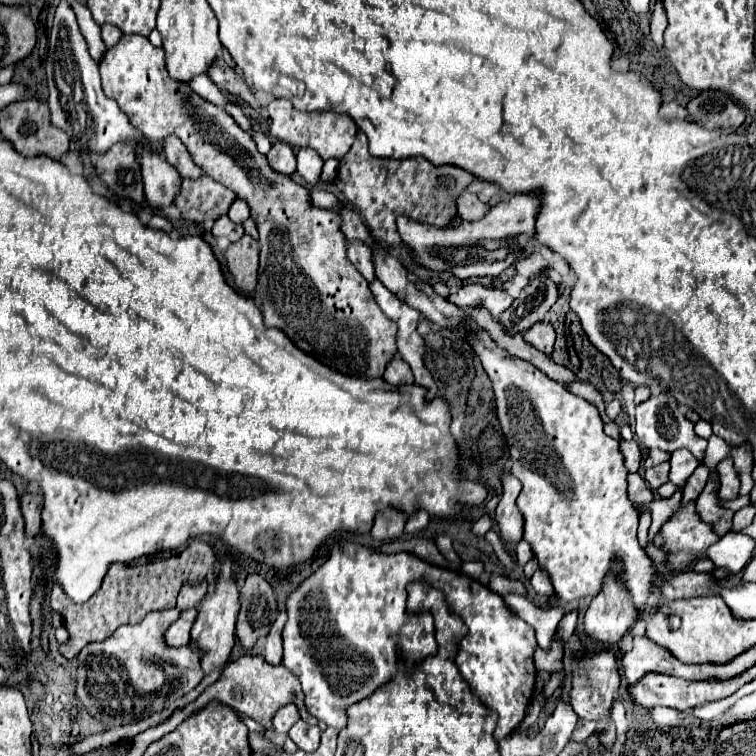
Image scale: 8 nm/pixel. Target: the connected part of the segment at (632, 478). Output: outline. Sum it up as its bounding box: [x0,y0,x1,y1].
[627,473,653,505]

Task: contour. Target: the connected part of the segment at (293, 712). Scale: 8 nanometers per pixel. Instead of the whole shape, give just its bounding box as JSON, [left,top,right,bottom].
[273,705,299,733]

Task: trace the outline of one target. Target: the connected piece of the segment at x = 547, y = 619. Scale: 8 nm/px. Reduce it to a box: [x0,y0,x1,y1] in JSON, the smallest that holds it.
[503,593,565,649]

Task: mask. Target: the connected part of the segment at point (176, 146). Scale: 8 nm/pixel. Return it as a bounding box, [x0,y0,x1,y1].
[161,135,201,179]

